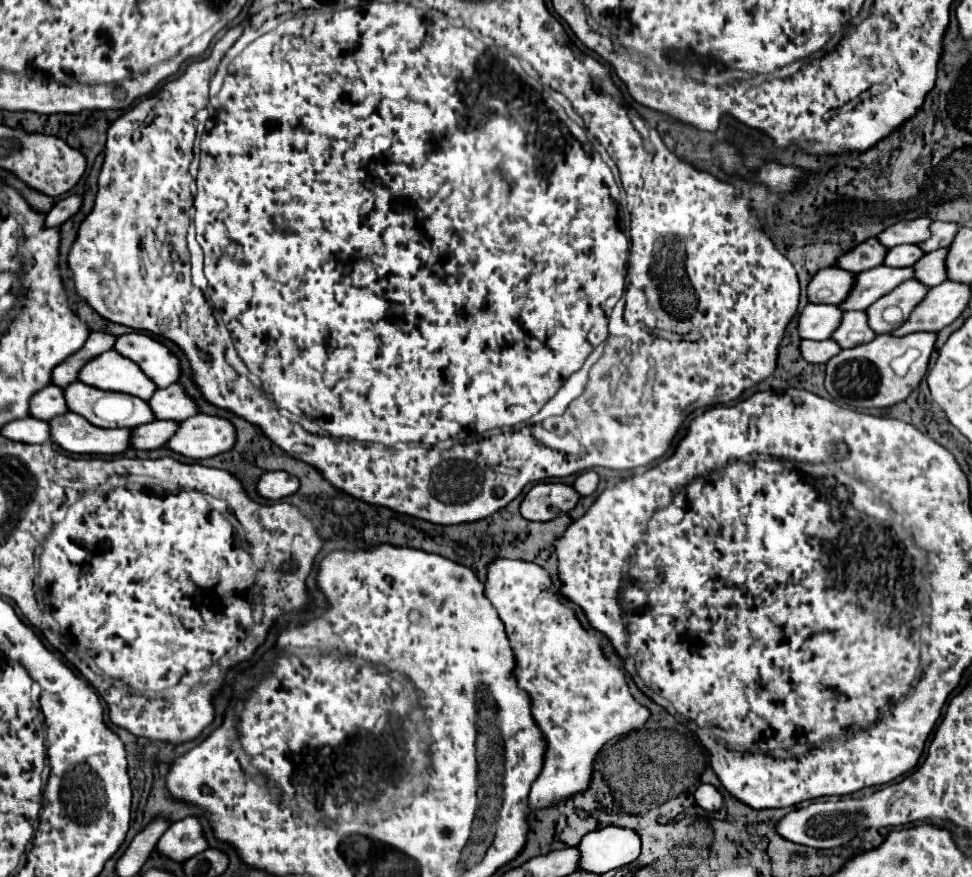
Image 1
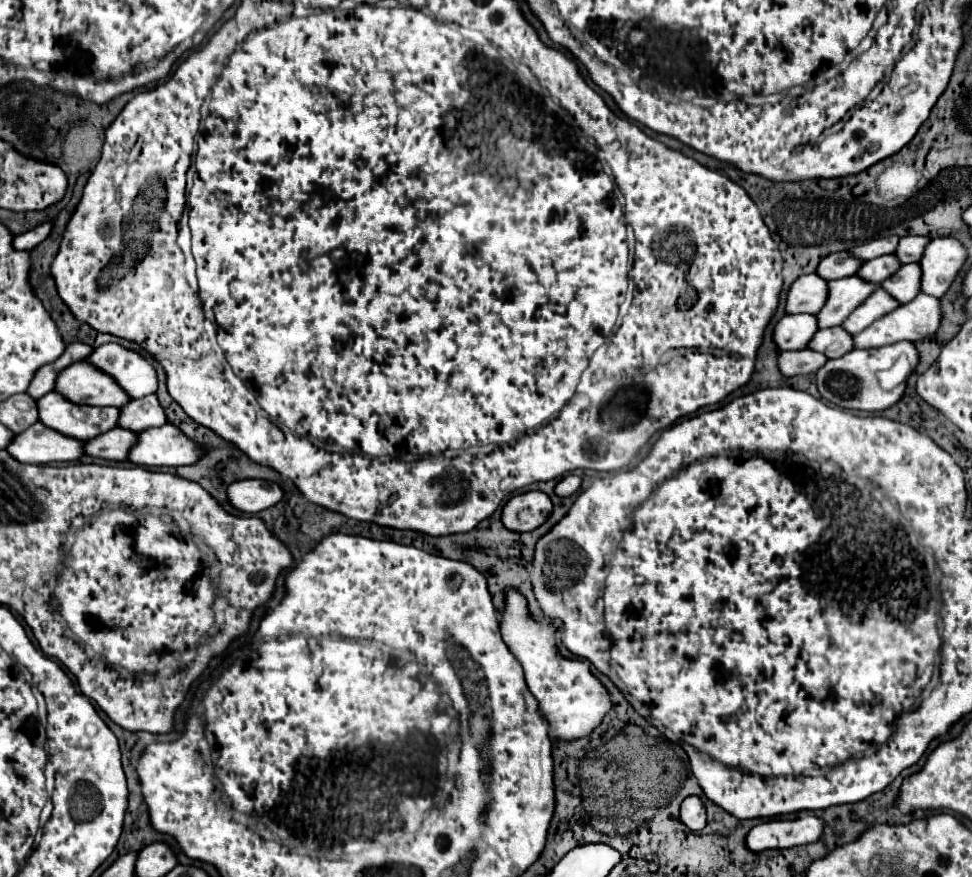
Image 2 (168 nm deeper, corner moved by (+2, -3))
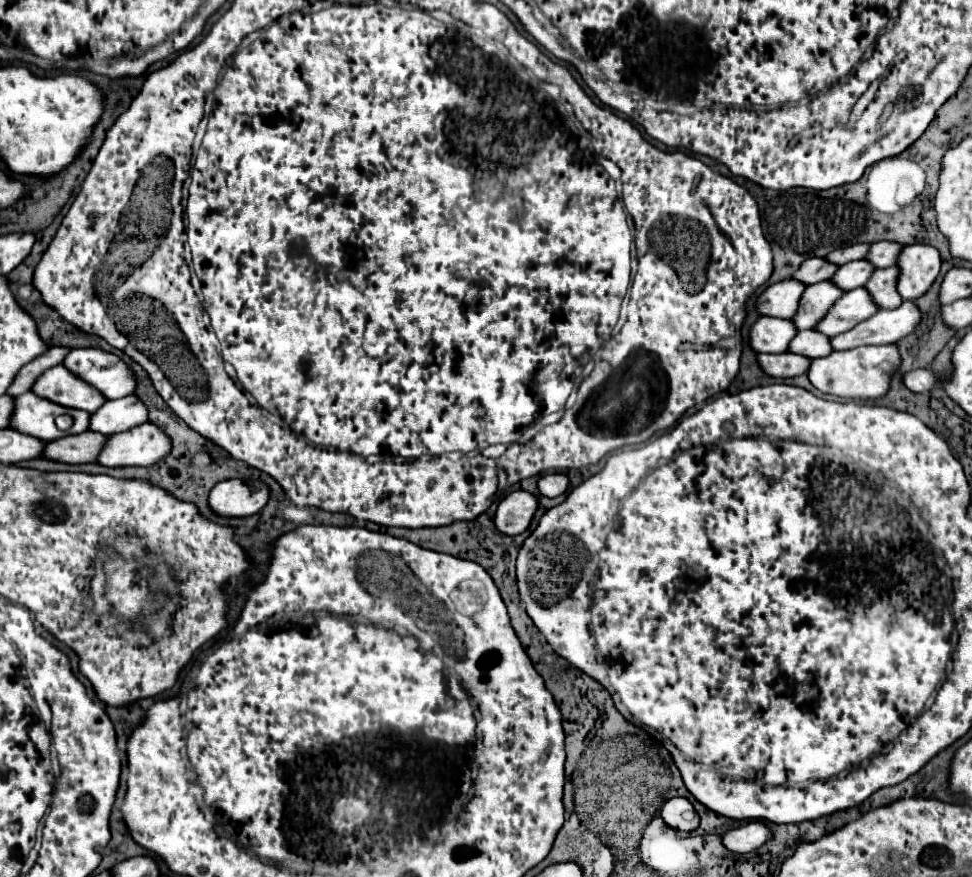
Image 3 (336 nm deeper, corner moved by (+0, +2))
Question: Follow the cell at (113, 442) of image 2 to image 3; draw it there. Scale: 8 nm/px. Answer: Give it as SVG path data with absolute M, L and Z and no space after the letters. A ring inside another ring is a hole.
M91 430L53 440L45 446L45 458L67 462L67 464L83 464L83 462L95 462L99 450L103 450L103 442L107 442L109 436L105 434L91 434Z

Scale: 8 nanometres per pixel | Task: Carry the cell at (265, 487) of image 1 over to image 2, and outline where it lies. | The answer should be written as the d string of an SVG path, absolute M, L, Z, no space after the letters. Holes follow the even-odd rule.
M261 479L235 481L227 487L227 501L235 509L251 515L273 507L275 503L281 501L281 497L283 497L283 491L277 483L261 481Z

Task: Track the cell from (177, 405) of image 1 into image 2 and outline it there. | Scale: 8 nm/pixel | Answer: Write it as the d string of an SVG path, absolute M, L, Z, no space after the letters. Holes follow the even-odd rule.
M145 395L141 399L133 399L119 409L117 427L129 431L145 431L149 427L161 427L165 423L163 407L159 407L155 395Z

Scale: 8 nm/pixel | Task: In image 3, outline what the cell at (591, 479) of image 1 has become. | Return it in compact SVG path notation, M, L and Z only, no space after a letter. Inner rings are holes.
M549 474L549 476L543 476L537 486L539 486L541 496L555 498L555 496L561 496L567 490L569 478L565 474Z

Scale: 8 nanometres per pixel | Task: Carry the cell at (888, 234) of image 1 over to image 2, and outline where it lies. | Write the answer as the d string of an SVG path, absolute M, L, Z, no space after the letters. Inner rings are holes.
M899 237L873 239L873 241L867 241L867 243L861 243L861 245L851 247L849 249L849 255L855 257L855 259L861 259L861 261L869 261L869 259L875 259L875 257L881 257L881 255L887 255L887 253L893 253L895 247L897 247L897 241L899 241Z

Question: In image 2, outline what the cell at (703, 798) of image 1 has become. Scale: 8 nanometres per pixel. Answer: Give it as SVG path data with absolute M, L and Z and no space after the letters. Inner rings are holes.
M687 797L683 803L681 803L681 809L679 809L679 819L681 823L685 823L691 831L701 831L707 823L707 813L705 813L705 807L701 803L699 797Z

